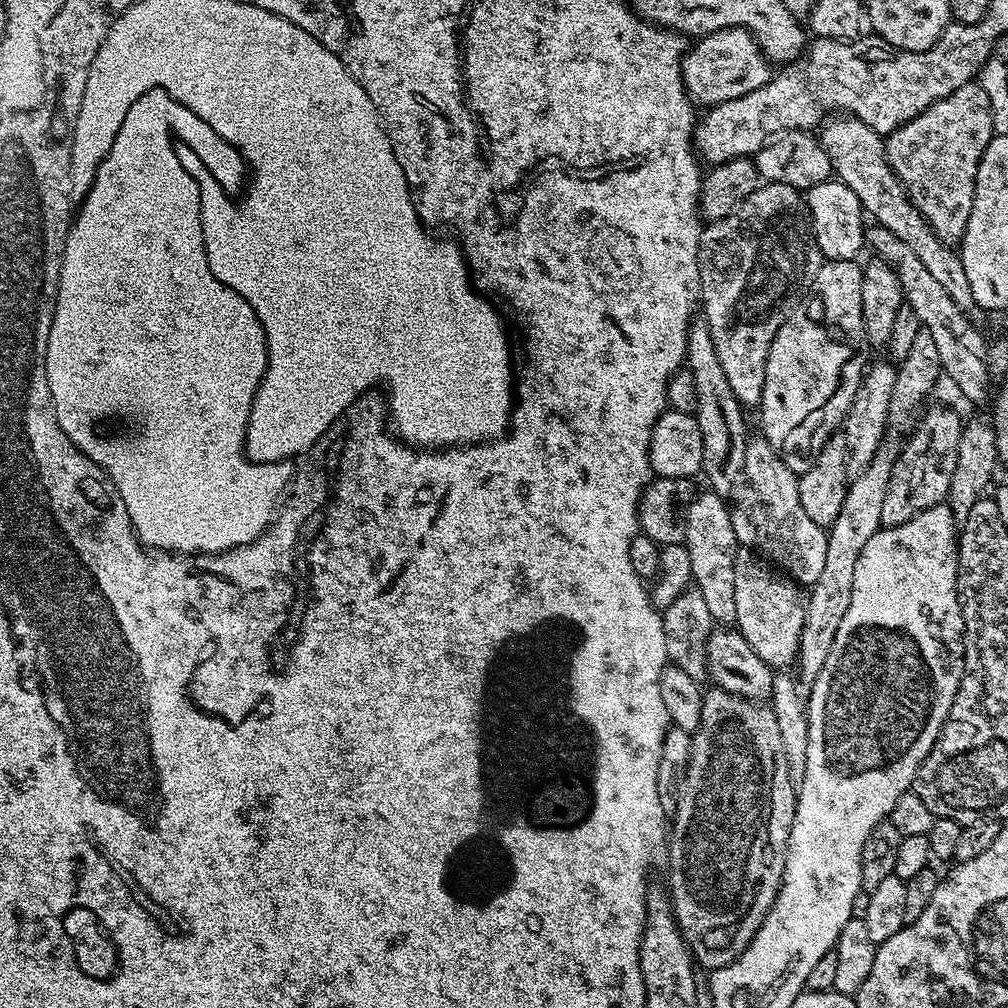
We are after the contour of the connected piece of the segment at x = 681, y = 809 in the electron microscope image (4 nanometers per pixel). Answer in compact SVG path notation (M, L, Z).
M712 686L703 693L701 702L701 722L696 732L691 733L691 752L689 754L688 768L684 778L679 783L676 798L676 815L670 820L670 835L666 840L666 857L668 856L668 884L667 891L673 906L673 916L680 928L683 939L689 946L693 959L700 965L713 972L722 966L730 965L737 960L753 940L753 934L760 930L766 914L774 906L776 895L780 893L786 854L788 853L788 839L796 813L797 787L790 782L789 771L786 766L785 748L782 746L781 731L778 721L771 707L767 703L747 700L745 697L735 696L734 693L724 692L717 686Z

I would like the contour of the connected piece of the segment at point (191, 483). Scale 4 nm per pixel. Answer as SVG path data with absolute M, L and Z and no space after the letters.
M153 86L150 90L146 90L142 94L142 98L138 98L134 102L134 106L130 106L126 110L126 118L122 118L120 129L118 130L118 138L114 138L110 150L104 156L104 161L101 162L98 166L98 170L94 174L92 183L87 185L85 192L88 193L85 194L84 201L82 201L81 204L79 201L78 211L75 213L72 227L67 229L64 238L64 257L59 266L59 275L56 282L56 309L52 317L50 317L50 323L48 325L49 337L56 338L56 335L60 335L61 338L64 339L58 341L57 344L55 341L55 343L51 345L50 352L52 357L47 363L48 378L50 381L48 389L50 390L50 398L52 399L52 413L56 416L57 426L60 427L62 435L71 442L78 451L84 452L89 456L114 482L116 493L122 498L122 502L126 502L126 514L130 514L132 529L136 531L136 538L140 541L141 545L143 545L145 549L159 550L164 554L215 554L218 552L228 552L232 548L240 548L243 544L255 544L257 540L263 537L265 532L269 531L270 525L277 515L278 505L282 500L282 493L294 480L294 468L291 468L293 465L289 463L289 461L275 460L273 464L256 464L252 460L249 460L244 454L244 439L246 438L246 430L248 429L250 410L254 406L256 391L262 382L264 371L268 365L268 343L266 342L266 334L262 330L262 322L258 322L258 314L254 314L254 310L250 310L250 306L246 306L245 300L242 299L242 294L230 290L230 286L222 286L222 282L217 282L214 278L214 274L210 274L210 266L208 265L209 249L206 247L206 237L202 234L202 214L200 213L202 197L200 197L200 188L196 185L195 178L184 169L183 163L185 161L182 157L178 154L174 154L174 146L179 142L186 146L189 153L193 152L193 154L196 155L197 162L205 168L205 173L207 173L208 176L217 177L220 175L219 167L224 168L228 172L230 191L234 194L240 194L245 191L246 165L240 158L240 151L234 146L220 144L218 146L208 147L204 144L204 139L206 139L206 125L204 125L200 119L194 118L194 114L190 114L186 110L186 106L174 102L174 98L170 98L170 94L162 87Z

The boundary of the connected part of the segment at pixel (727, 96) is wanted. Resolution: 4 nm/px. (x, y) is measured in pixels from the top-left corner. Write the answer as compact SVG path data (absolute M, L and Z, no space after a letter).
M721 28L701 37L695 44L697 45L693 49L691 47L681 59L681 83L689 99L697 105L702 104L701 107L709 108L722 102L733 101L734 98L740 98L744 94L758 90L759 86L764 85L772 77L771 70L768 70L769 60L762 53L758 43L754 41L752 33L744 28Z

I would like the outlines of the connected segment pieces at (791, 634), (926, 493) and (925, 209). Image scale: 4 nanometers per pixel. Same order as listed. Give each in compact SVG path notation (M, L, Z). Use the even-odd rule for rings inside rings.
M748 548L736 553L734 564L737 631L754 652L771 668L783 669L795 663L801 640L805 601L791 577L778 571L769 561Z
M932 408L926 412L919 417L908 445L899 449L893 462L893 473L890 474L882 507L881 522L885 528L902 526L902 522L910 522L910 518L922 514L927 508L947 501L950 482L954 478L954 466L958 462L962 419L952 408Z
M979 82L954 90L946 98L931 104L922 114L903 124L898 130L887 133L884 150L888 156L889 166L908 193L913 206L921 212L926 222L933 228L934 234L944 244L956 246L964 239L966 222L970 222L970 210L974 206L978 166L993 135L990 98L986 98L986 90L982 90Z

